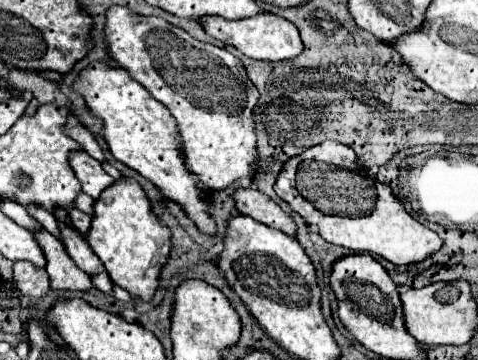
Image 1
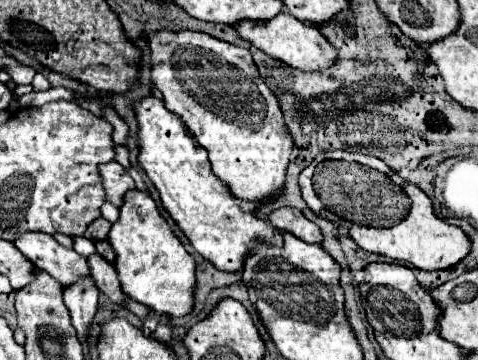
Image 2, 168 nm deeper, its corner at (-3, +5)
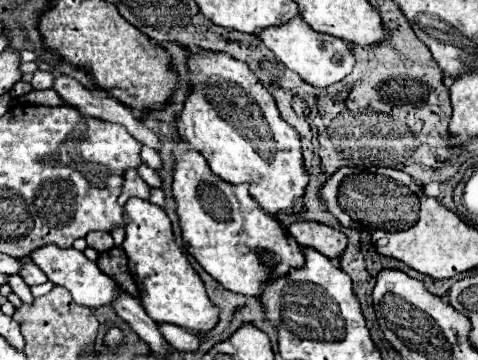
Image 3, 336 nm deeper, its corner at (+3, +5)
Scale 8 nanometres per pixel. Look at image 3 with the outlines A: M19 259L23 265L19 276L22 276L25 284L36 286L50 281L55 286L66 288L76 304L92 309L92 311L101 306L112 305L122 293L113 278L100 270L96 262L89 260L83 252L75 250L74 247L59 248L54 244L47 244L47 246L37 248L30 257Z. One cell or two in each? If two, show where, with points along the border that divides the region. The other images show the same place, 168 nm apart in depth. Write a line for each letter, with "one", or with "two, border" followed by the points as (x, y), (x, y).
A: two, border (29, 258), (40, 269), (49, 280)

